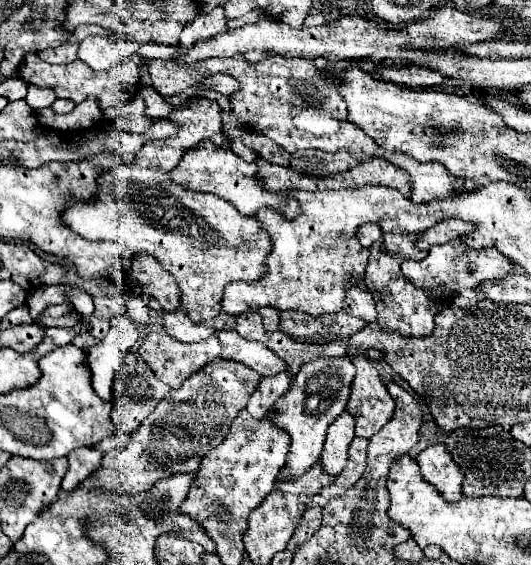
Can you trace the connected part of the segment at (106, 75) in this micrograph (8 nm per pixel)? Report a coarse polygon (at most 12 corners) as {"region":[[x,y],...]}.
{"region":[[32,51],[18,75],[56,97],[100,109],[136,97],[142,57],[94,71],[80,59],[48,65]]}

